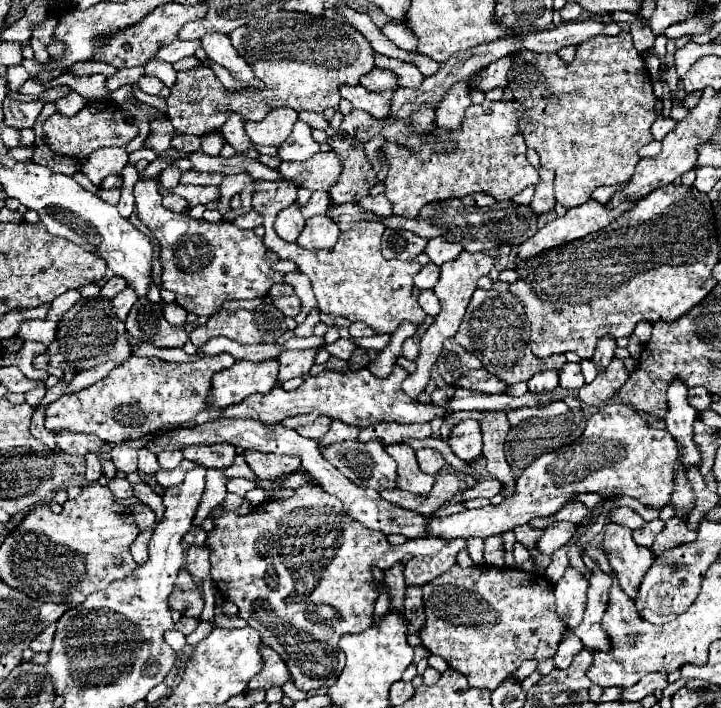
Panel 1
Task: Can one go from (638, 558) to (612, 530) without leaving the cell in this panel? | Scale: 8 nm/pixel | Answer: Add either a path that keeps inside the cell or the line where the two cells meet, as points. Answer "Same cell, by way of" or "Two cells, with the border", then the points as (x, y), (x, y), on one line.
Same cell, by way of (626, 536)

